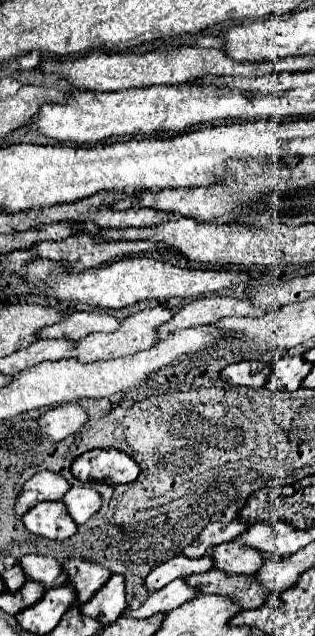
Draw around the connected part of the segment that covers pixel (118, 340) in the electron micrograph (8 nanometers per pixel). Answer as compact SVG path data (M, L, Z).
M153 307L153 309L143 309L143 311L137 311L129 317L125 317L119 325L117 331L113 333L95 333L95 335L87 335L83 339L77 341L77 347L75 347L75 353L73 357L77 361L83 361L83 363L93 363L93 361L99 361L99 359L115 359L115 357L125 357L125 355L133 355L133 353L139 353L139 351L145 351L149 347L155 345L155 329L169 321L171 319L171 309L167 307Z

